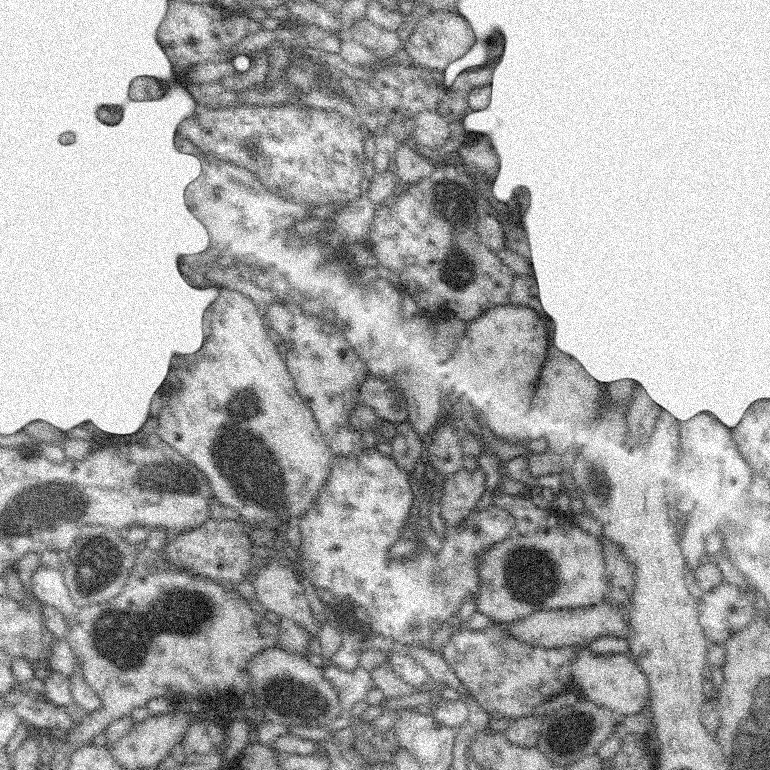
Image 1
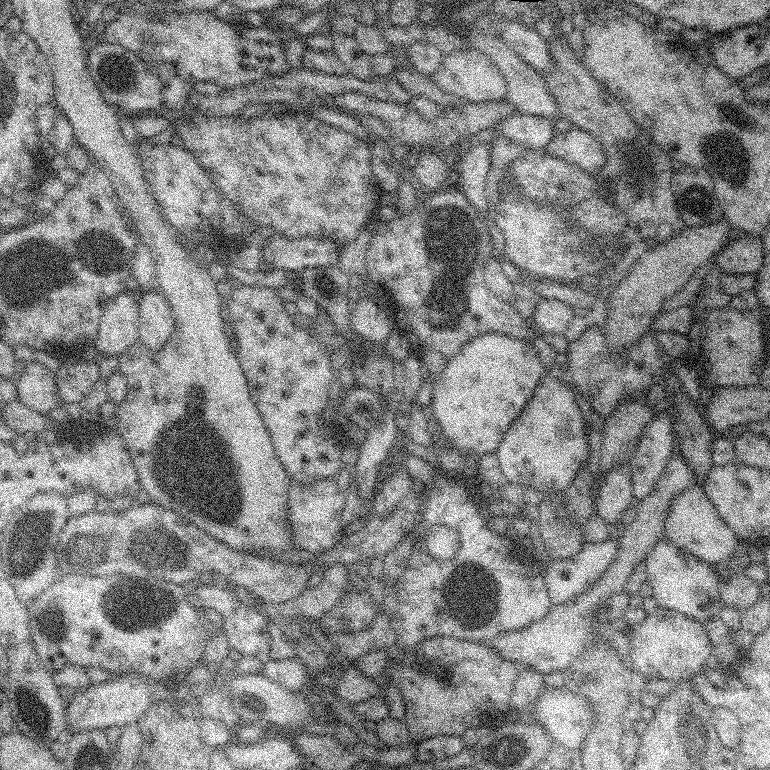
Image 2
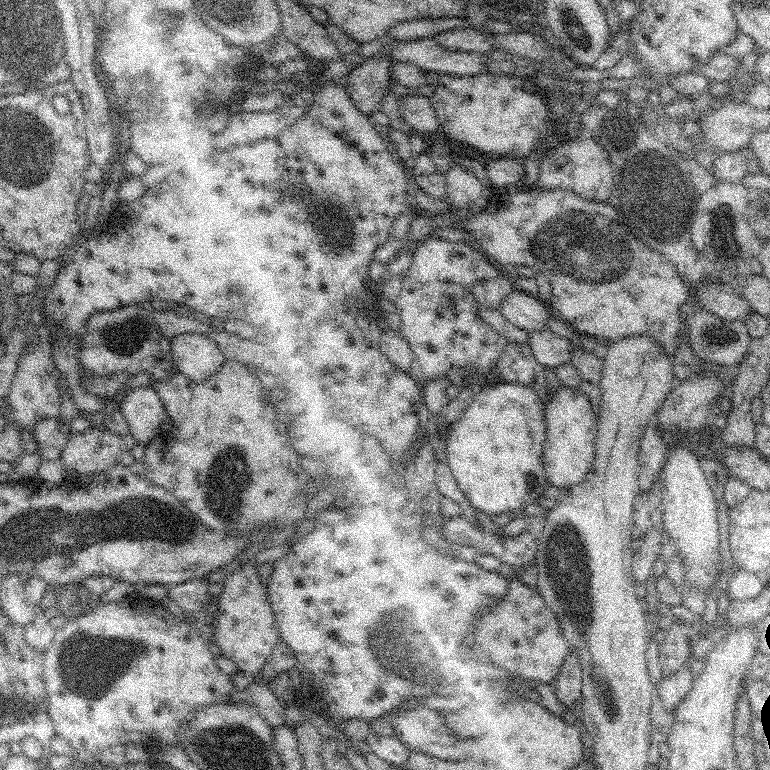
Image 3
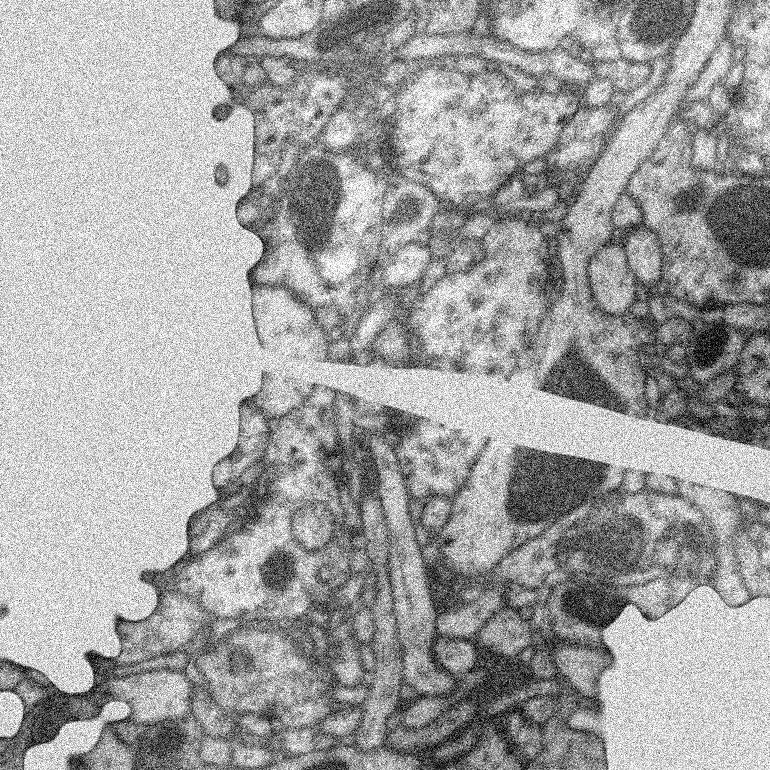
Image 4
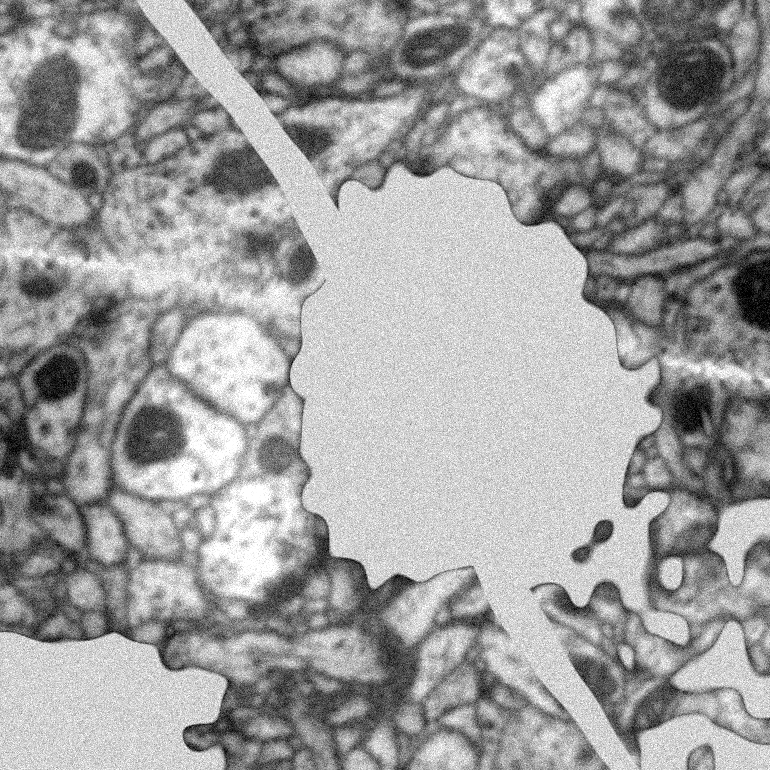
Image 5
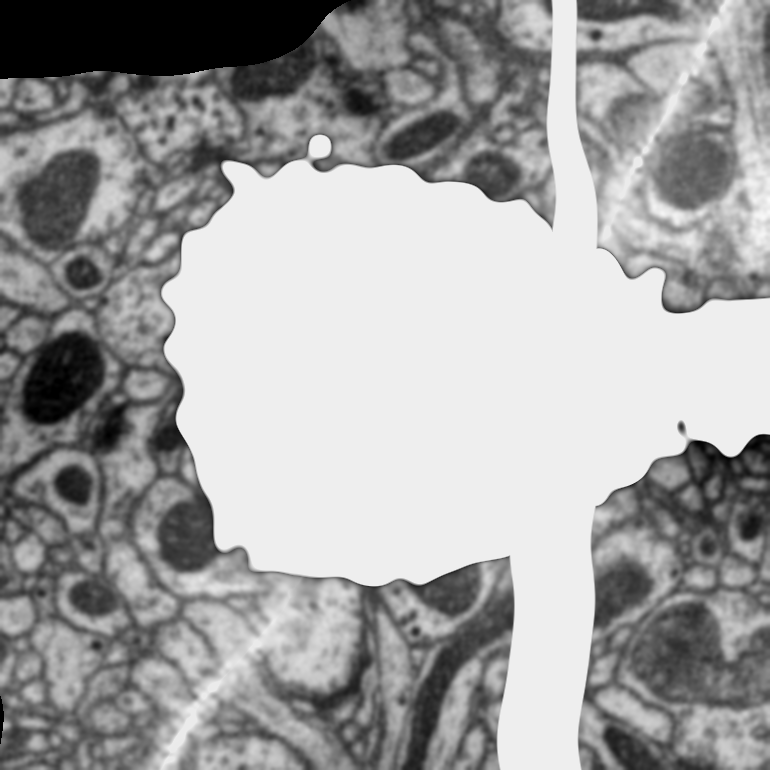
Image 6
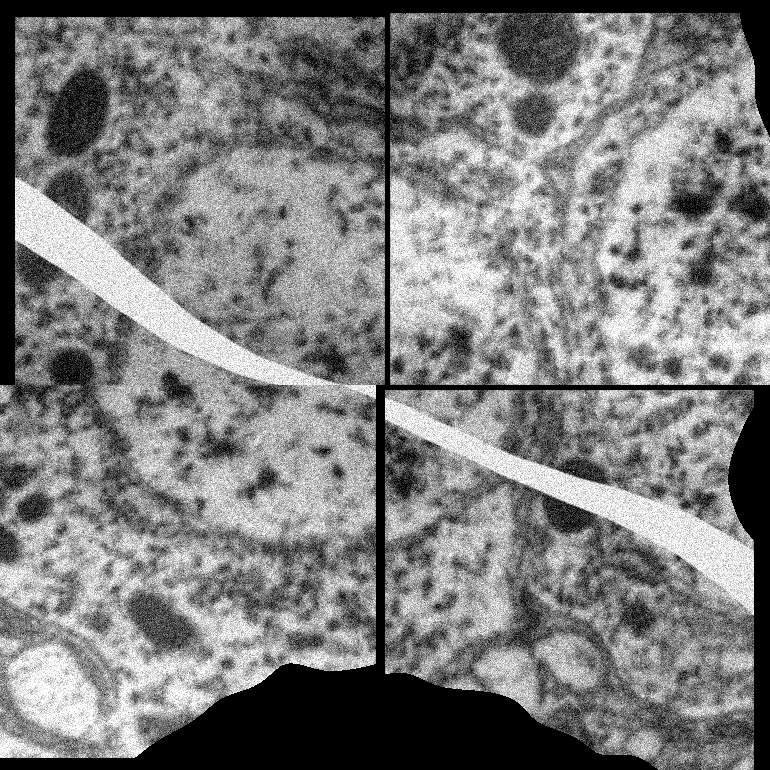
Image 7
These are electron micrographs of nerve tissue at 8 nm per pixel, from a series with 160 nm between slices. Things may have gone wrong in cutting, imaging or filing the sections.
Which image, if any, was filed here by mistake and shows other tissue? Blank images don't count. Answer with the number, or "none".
7

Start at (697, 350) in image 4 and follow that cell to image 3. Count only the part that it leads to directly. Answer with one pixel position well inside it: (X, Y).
(52, 434)

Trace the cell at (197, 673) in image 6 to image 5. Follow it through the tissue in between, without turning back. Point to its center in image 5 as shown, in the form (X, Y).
(107, 547)

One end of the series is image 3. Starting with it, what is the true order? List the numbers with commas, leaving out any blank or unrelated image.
3, 1, 2, 4, 5, 6

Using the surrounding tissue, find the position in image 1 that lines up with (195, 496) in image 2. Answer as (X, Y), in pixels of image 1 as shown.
(252, 505)

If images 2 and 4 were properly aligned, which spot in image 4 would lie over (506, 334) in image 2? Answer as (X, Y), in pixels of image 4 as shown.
(261, 285)

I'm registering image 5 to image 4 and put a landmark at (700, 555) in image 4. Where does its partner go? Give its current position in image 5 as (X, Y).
(700, 560)

